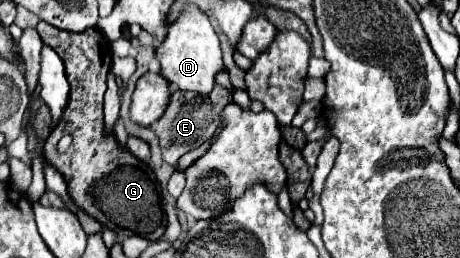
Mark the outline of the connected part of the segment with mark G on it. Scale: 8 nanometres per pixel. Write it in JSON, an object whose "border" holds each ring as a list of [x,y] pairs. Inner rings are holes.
{"border":[[[38,22],[36,30],[42,42],[54,48],[62,58],[66,78],[70,82],[68,108],[64,108],[64,116],[60,118],[58,134],[52,132],[44,144],[48,164],[64,176],[72,202],[96,218],[104,228],[110,228],[124,238],[134,234],[150,236],[162,226],[164,220],[152,168],[144,160],[138,160],[126,146],[120,146],[112,132],[104,130],[102,102],[106,92],[106,74],[112,66],[112,48],[108,38],[98,28],[88,28],[74,34],[58,30],[48,22]],[[66,133],[72,134],[74,141],[66,153],[58,154],[56,144]]]}

